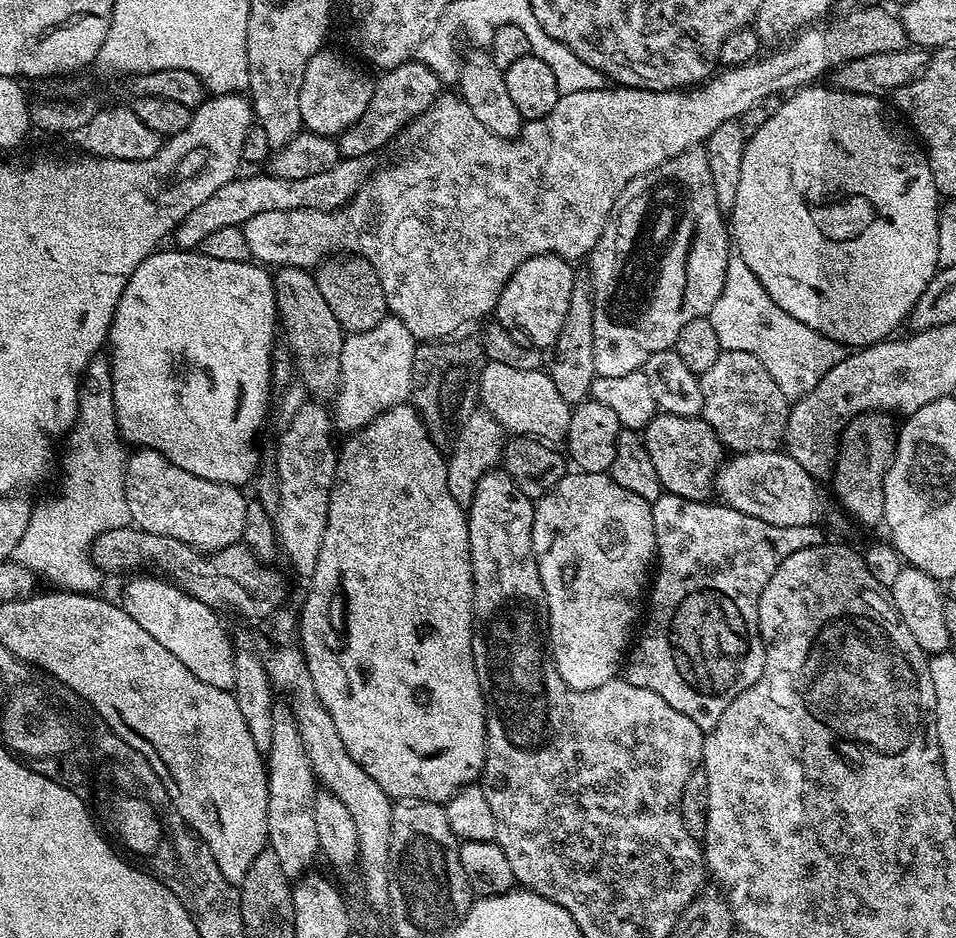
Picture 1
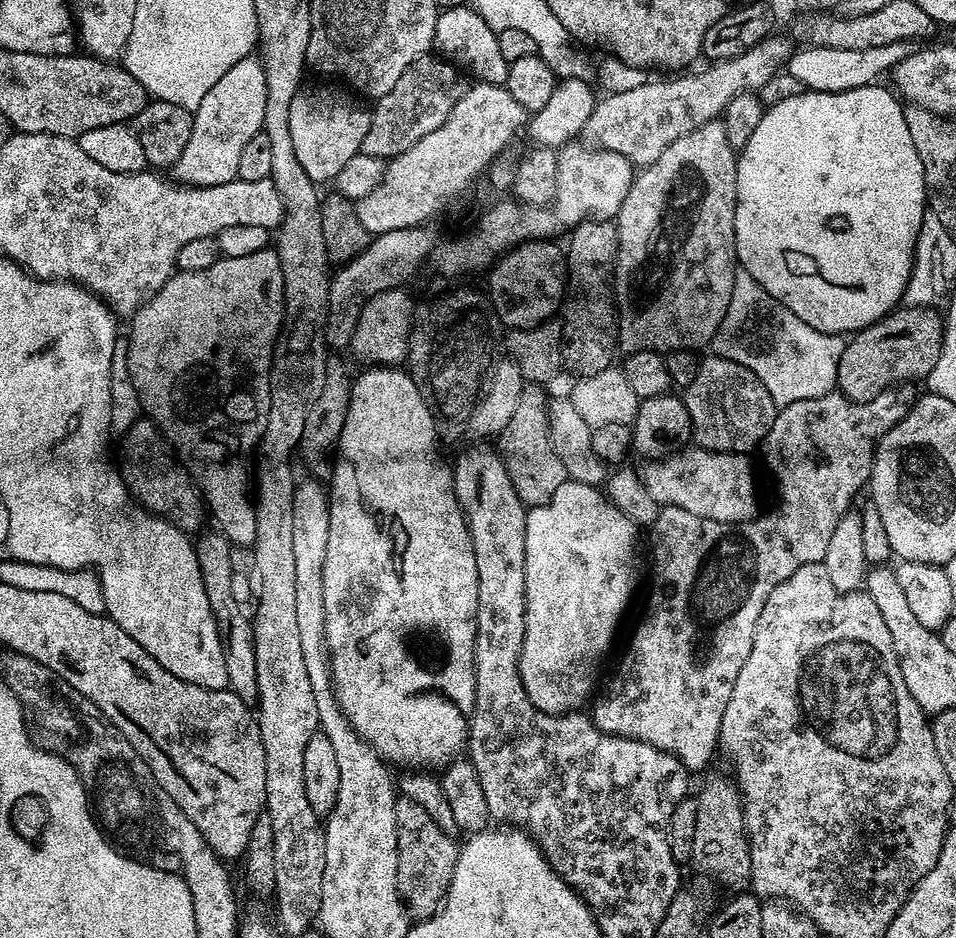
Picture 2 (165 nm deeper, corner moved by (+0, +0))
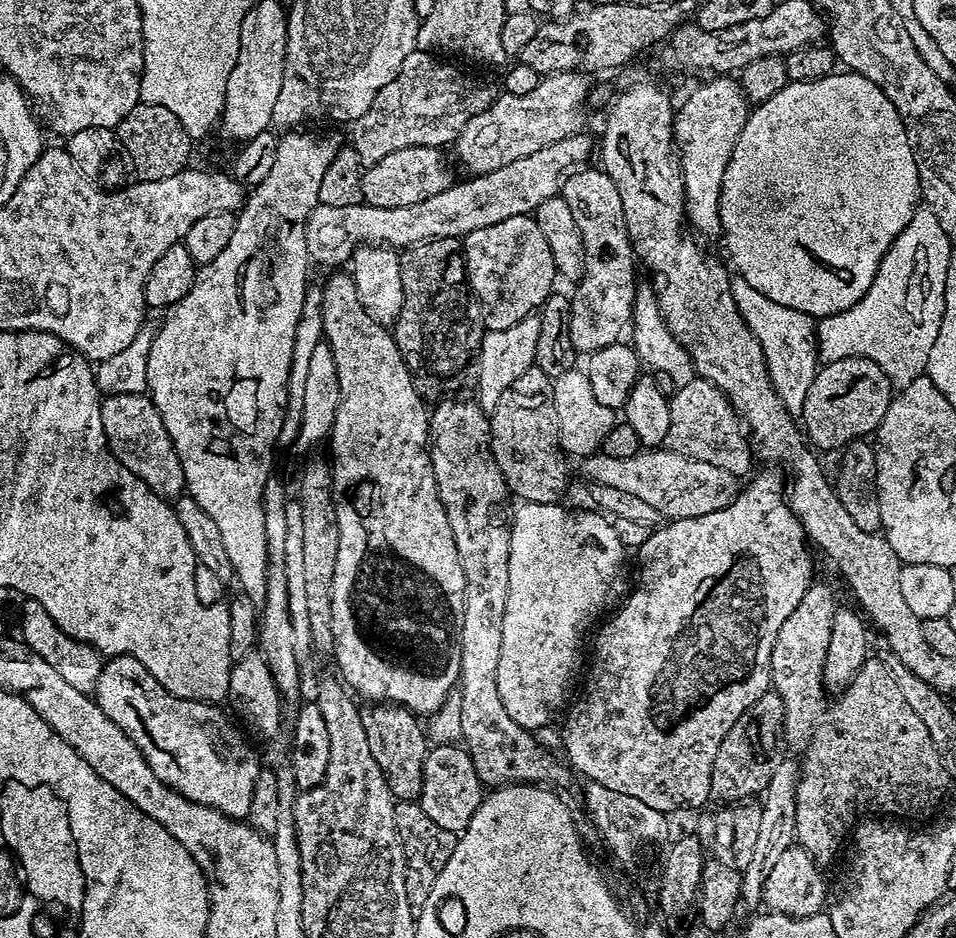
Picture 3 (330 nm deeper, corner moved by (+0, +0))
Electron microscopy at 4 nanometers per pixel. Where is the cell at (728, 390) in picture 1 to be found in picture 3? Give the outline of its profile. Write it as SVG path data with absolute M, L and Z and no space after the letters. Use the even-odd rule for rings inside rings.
M697 378L677 387L668 405L670 431L663 442L663 447L668 451L698 462L710 462L710 466L722 466L722 470L730 470L730 474L738 478L747 477L753 471L754 449L749 433L742 423L741 413L737 412L721 388L706 379Z

